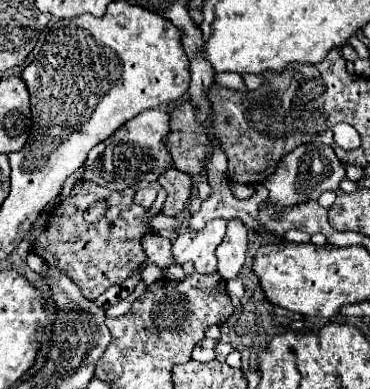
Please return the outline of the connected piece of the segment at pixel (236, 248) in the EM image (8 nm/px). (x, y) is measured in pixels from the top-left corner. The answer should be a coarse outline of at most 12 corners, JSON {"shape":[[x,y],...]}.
{"shape":[[230,219],[226,237],[216,249],[224,281],[238,277],[244,265],[246,229]]}

